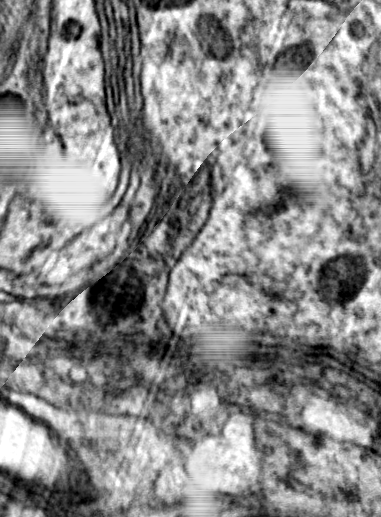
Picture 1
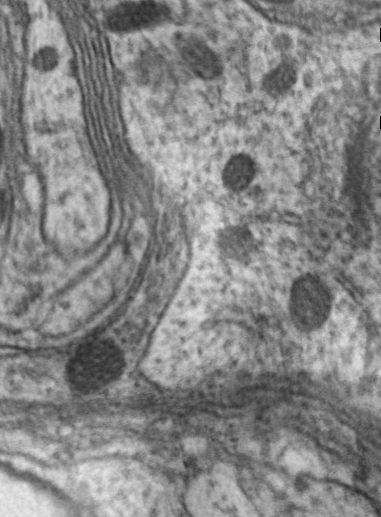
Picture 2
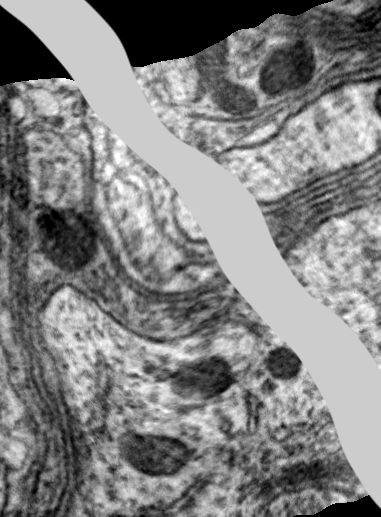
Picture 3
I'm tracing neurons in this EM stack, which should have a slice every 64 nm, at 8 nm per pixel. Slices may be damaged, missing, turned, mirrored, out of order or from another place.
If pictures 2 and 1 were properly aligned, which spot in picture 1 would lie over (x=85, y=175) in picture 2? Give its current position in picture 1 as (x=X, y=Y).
(x=99, y=146)

